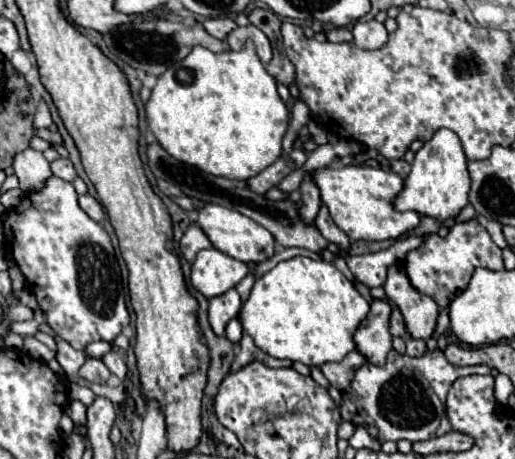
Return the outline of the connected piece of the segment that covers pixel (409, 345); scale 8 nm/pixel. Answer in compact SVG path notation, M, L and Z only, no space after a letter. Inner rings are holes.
M408 336L406 338L406 354L408 356L422 356L426 352L426 342Z

